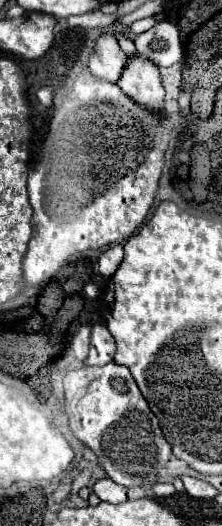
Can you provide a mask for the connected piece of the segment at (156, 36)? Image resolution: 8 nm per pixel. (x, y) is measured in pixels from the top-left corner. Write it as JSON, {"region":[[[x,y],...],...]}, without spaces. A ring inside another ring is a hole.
{"region":[[[159,21],[153,29],[135,37],[137,53],[159,67],[169,67],[183,59],[183,45],[177,25]]]}

